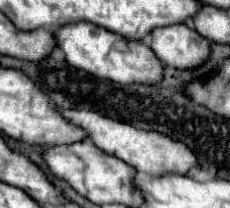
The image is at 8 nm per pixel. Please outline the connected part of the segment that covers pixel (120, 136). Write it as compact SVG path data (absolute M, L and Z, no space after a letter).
M61 111L61 113L75 125L81 125L89 133L89 141L93 141L99 149L123 159L131 167L137 167L139 173L157 175L157 177L161 173L187 175L187 171L191 171L193 167L199 167L197 157L185 143L173 141L171 137L165 137L157 131L141 131L141 129L131 127L129 123L121 123L93 111Z

